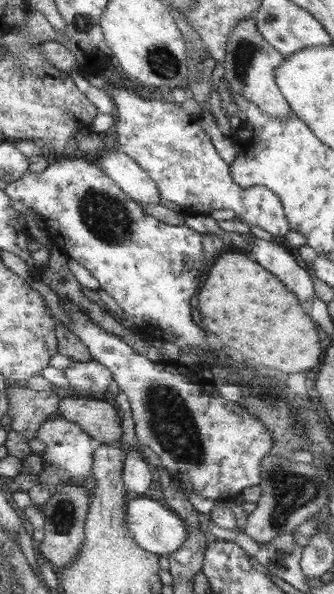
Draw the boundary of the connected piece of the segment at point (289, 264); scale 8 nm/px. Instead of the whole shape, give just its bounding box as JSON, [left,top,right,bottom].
[249,239,316,301]

